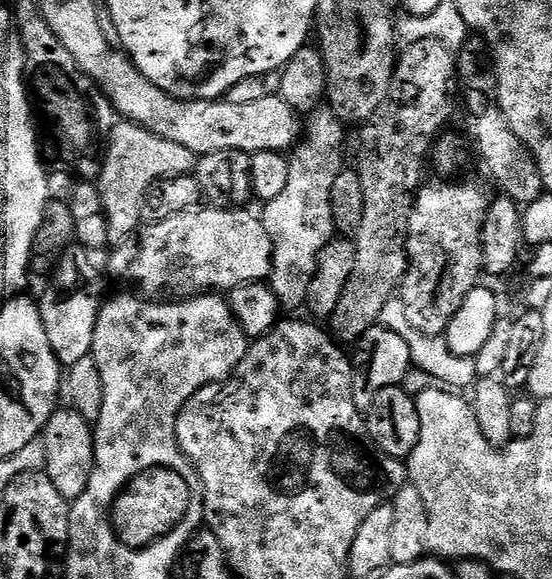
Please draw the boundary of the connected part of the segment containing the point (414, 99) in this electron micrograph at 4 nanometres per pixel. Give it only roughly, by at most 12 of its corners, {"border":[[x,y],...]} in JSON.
{"border":[[442,40],[398,53],[362,125],[357,262],[329,331],[376,327],[407,276],[415,198],[457,112]]}

